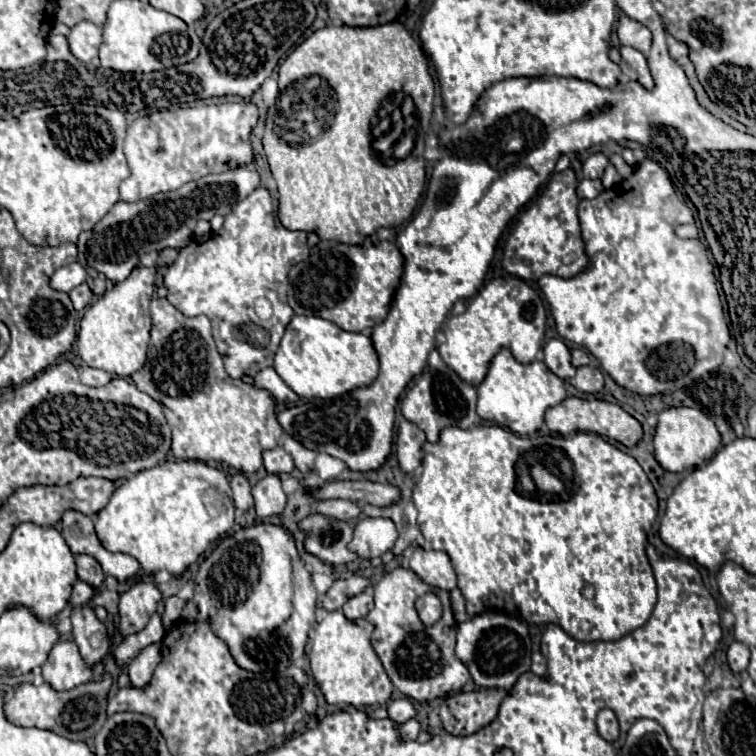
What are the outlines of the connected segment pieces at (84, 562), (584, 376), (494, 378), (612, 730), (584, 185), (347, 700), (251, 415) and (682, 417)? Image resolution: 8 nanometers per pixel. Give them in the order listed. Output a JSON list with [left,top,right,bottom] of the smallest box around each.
[[76,554,104,588],[572,366,604,394],[478,350,566,436],[598,710,618,740],[578,180,604,198],[310,605,392,708],[132,298,284,472],[654,408,722,472]]

